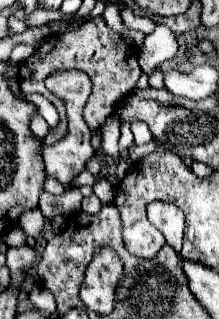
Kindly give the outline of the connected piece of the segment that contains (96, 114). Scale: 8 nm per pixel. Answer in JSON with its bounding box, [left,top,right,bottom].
[18,17,142,131]

